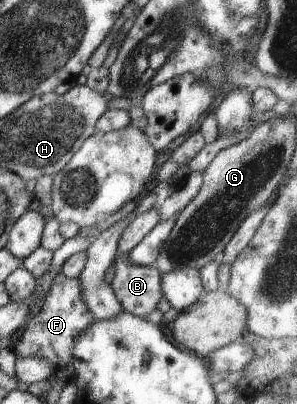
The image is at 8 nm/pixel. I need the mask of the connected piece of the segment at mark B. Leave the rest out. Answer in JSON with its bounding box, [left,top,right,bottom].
[109,253,163,318]

